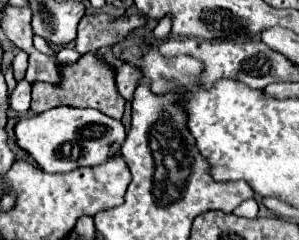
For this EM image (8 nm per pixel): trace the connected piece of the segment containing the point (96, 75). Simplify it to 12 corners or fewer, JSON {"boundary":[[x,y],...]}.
{"boundary":[[94,52],[32,82],[30,112],[96,108],[122,118],[116,68]]}

